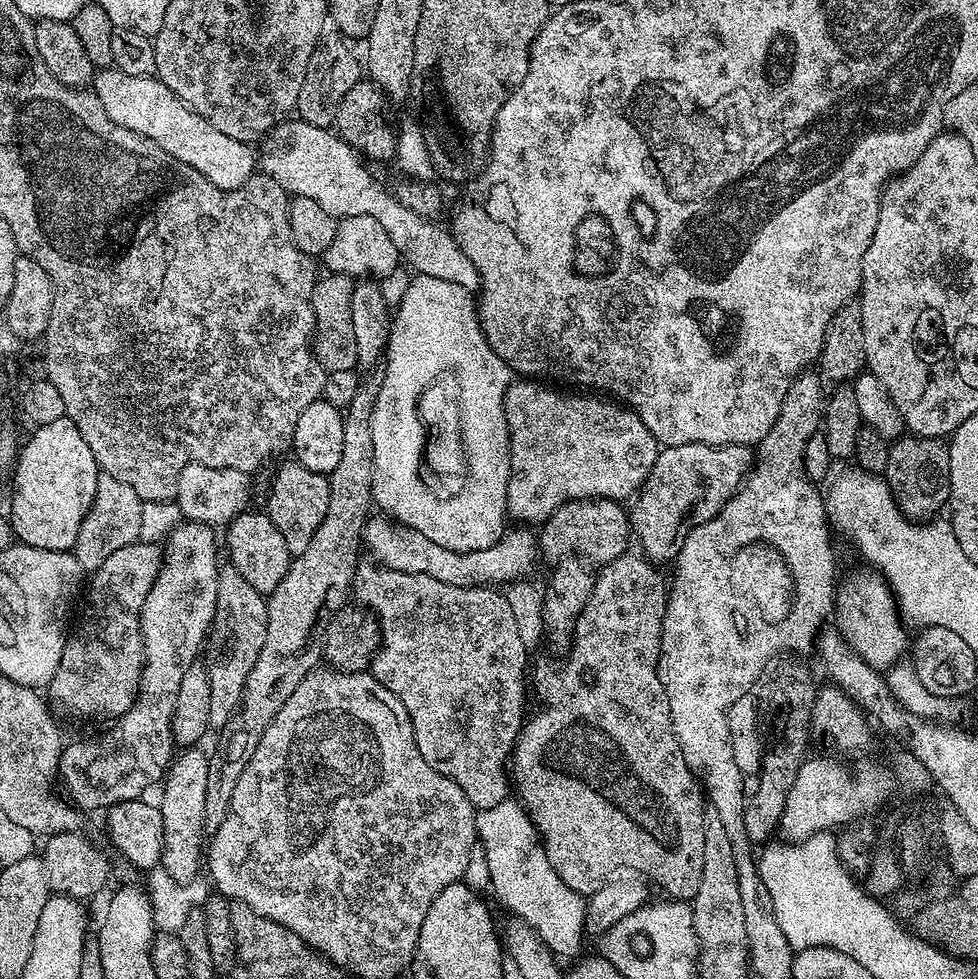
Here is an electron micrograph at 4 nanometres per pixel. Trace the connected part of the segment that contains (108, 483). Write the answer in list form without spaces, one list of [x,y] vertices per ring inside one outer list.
[[[101,475],[94,502],[82,518],[82,526],[78,530],[75,556],[84,570],[95,570],[110,558],[110,554],[122,550],[122,546],[130,546],[140,540],[140,527],[142,526],[142,506],[144,501],[126,486],[126,482],[118,482],[118,478]]]

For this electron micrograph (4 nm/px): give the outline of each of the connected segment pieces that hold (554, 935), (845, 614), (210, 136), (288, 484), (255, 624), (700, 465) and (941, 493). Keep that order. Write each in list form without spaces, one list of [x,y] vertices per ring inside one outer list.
[[[509,798],[496,806],[481,809],[476,815],[476,835],[478,844],[486,854],[491,891],[495,892],[497,898],[510,910],[508,912],[530,925],[557,957],[577,957],[584,940],[586,941],[584,928],[587,899],[570,889],[566,882],[558,877],[558,872],[546,857],[540,834],[523,805],[517,799]]]
[[[875,570],[867,571],[858,572],[839,585],[834,601],[834,624],[848,645],[868,665],[887,670],[908,648],[908,636],[904,633],[906,624],[896,607],[896,597],[883,576]]]
[[[115,66],[102,68],[95,73],[94,95],[118,126],[150,138],[162,146],[166,154],[178,158],[178,162],[186,162],[186,166],[194,166],[198,174],[222,190],[229,192],[242,186],[257,171],[258,156],[252,153],[253,145],[238,142],[238,138],[230,138],[230,134],[222,134],[222,130],[214,130],[206,118],[183,104],[155,75],[126,74]]]
[[[295,462],[284,464],[277,470],[272,489],[268,492],[266,511],[274,526],[278,526],[293,557],[300,556],[302,550],[310,546],[310,538],[314,538],[318,526],[322,526],[322,518],[326,518],[326,506],[329,503],[330,486],[325,473],[306,470],[306,466]]]
[[[231,566],[221,567],[216,586],[216,613],[206,641],[206,667],[210,678],[210,725],[220,730],[239,708],[246,678],[254,670],[254,662],[258,662],[262,642],[266,642],[268,602]]]
[[[687,444],[686,446],[661,447],[656,455],[654,466],[650,470],[644,487],[635,497],[636,505],[630,508],[630,528],[634,540],[640,543],[639,551],[649,561],[675,561],[682,550],[682,542],[690,530],[700,524],[710,522],[726,506],[726,502],[743,484],[745,476],[752,471],[754,452],[747,444]]]
[[[905,434],[899,440],[891,441],[882,478],[888,483],[898,507],[910,519],[921,522],[933,519],[939,513],[936,511],[947,505],[950,494],[950,454],[947,443],[934,436],[915,434]]]

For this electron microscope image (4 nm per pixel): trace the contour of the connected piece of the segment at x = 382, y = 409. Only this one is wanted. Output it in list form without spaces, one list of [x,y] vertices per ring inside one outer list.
[[[413,275],[408,282],[408,289],[404,296],[412,296],[414,292],[411,290],[420,290],[420,286],[426,286],[426,292],[420,292],[420,302],[426,302],[426,312],[422,312],[424,318],[430,320],[432,324],[432,318],[436,320],[434,324],[444,324],[444,322],[450,322],[450,328],[452,328],[452,334],[448,340],[440,340],[442,348],[444,348],[444,356],[442,356],[442,366],[449,364],[452,367],[452,372],[456,380],[460,383],[460,400],[458,399],[458,408],[460,413],[460,439],[464,441],[464,451],[466,453],[466,477],[468,481],[464,484],[464,489],[461,490],[457,496],[452,496],[449,500],[435,500],[434,497],[428,493],[426,485],[420,481],[420,468],[422,472],[422,457],[424,455],[424,446],[426,443],[426,429],[424,421],[420,418],[419,402],[420,395],[428,389],[428,384],[420,376],[416,378],[418,382],[408,382],[406,384],[398,384],[398,372],[392,376],[392,372],[383,372],[382,386],[378,393],[378,398],[374,402],[374,414],[370,414],[370,435],[374,440],[374,478],[372,479],[372,498],[375,507],[379,509],[381,513],[387,514],[391,519],[395,520],[398,524],[405,524],[410,526],[414,530],[418,530],[418,534],[426,534],[426,538],[430,538],[430,542],[438,542],[438,546],[446,546],[446,550],[454,550],[455,552],[473,552],[474,550],[486,550],[486,546],[494,546],[494,542],[498,542],[498,538],[506,530],[506,517],[508,516],[508,483],[512,477],[512,463],[510,462],[510,450],[508,449],[508,427],[506,426],[506,414],[504,413],[504,395],[508,387],[514,382],[514,373],[509,368],[506,362],[502,362],[502,358],[498,358],[498,354],[494,354],[494,350],[490,346],[490,342],[486,342],[484,337],[484,331],[480,325],[480,313],[478,311],[477,301],[474,299],[473,293],[464,289],[462,286],[458,286],[457,283],[446,282],[445,279],[430,278],[421,275]]]

